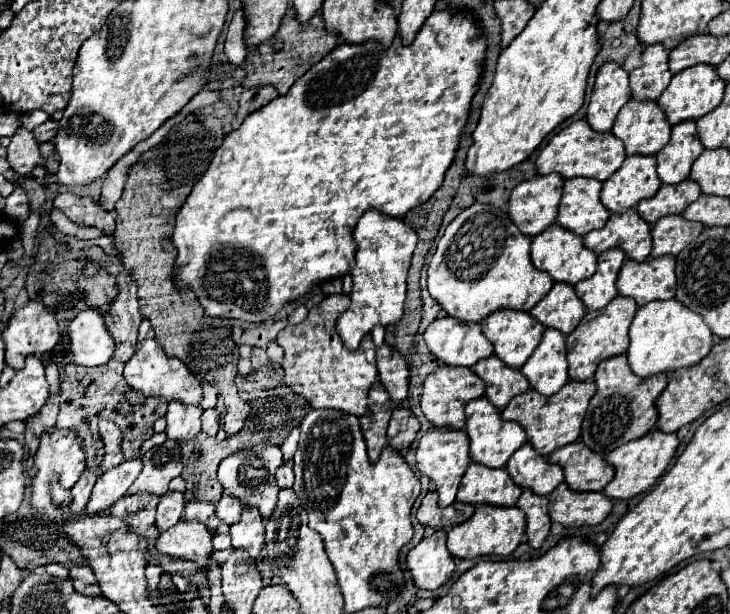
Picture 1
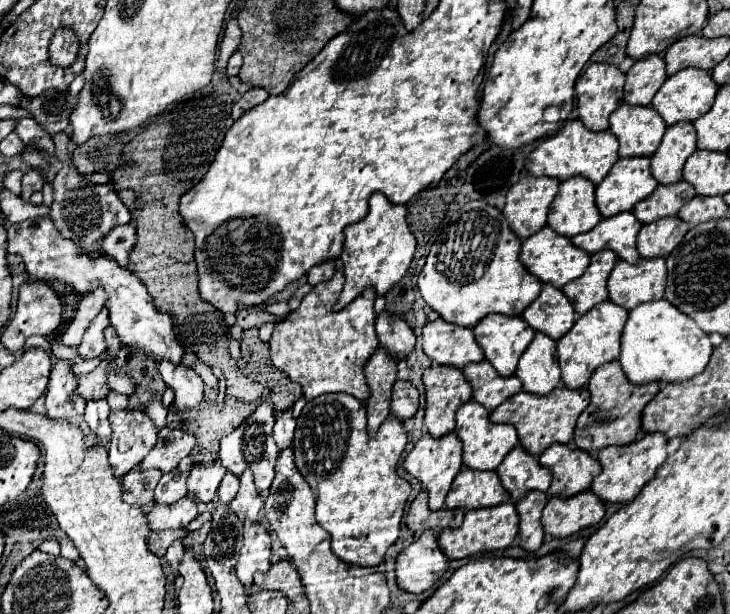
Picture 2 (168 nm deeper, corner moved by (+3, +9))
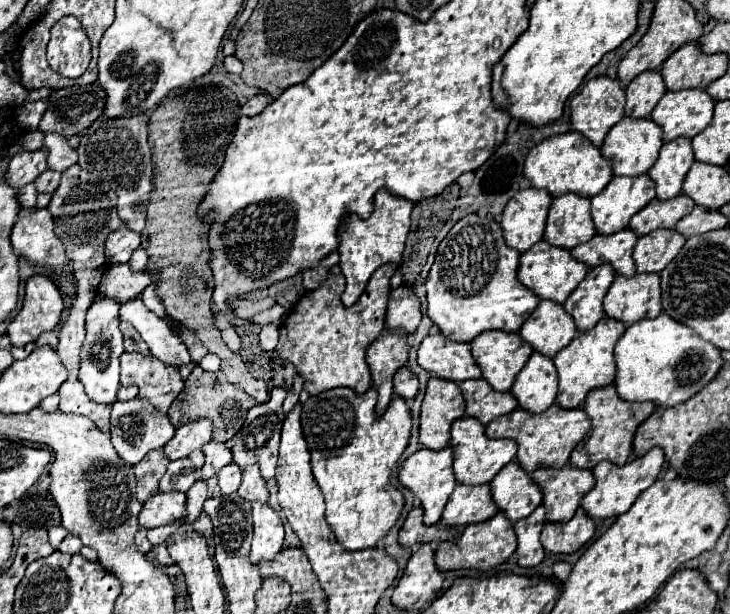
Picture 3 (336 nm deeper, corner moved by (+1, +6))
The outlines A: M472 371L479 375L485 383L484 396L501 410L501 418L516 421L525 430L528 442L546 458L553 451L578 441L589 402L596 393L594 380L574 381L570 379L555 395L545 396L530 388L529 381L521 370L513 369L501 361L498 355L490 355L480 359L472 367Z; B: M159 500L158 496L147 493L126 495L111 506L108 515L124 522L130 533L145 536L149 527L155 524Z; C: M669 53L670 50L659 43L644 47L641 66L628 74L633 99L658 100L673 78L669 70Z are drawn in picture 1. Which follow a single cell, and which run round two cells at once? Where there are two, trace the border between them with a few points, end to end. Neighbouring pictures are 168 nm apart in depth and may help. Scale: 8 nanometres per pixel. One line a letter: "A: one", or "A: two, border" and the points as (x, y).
A: two, border (529, 387), (527, 390), (518, 392), (501, 410)
B: one
C: one

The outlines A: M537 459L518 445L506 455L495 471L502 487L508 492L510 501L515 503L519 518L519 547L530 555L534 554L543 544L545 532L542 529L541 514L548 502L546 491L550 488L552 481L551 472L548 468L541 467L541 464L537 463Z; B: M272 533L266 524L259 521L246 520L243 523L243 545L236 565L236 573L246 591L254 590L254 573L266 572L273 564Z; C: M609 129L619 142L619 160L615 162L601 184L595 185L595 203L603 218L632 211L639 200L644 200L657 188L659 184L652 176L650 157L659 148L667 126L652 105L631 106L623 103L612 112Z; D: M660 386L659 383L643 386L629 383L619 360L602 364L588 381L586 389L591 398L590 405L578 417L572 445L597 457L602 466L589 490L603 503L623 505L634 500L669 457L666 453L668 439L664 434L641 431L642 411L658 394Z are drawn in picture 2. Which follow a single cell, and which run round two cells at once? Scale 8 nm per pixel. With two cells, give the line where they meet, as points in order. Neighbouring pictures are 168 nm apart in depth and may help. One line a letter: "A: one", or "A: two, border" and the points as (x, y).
A: two, border (545, 493), (532, 490), (515, 503)
B: one
C: two, border (649, 157), (639, 156), (636, 158), (619, 159)
D: two, border (642, 433), (636, 440), (623, 446), (607, 445), (603, 447), (597, 453), (597, 456)

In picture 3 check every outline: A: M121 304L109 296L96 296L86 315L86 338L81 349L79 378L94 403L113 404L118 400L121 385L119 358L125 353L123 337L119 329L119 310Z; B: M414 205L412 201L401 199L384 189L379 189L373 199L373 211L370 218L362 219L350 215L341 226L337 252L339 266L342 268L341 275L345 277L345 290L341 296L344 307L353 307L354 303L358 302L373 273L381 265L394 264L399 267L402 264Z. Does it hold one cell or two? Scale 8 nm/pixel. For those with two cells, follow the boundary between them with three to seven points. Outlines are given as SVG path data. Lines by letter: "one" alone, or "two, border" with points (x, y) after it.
A: one
B: one

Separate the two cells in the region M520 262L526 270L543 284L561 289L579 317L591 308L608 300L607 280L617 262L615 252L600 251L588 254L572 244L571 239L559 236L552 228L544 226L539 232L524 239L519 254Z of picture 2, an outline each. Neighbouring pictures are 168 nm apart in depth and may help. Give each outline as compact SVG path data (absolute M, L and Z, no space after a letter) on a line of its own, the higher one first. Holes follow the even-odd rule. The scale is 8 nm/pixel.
M544 226L530 238L524 239L519 261L541 283L552 284L552 287L562 289L564 285L568 285L572 280L580 279L580 276L583 276L584 271L587 271L590 264L590 256L591 254L588 254L588 252L574 246L571 239L559 236L552 228Z
M600 251L590 256L590 264L580 279L562 287L562 292L579 317L608 300L607 280L617 262L615 252Z

